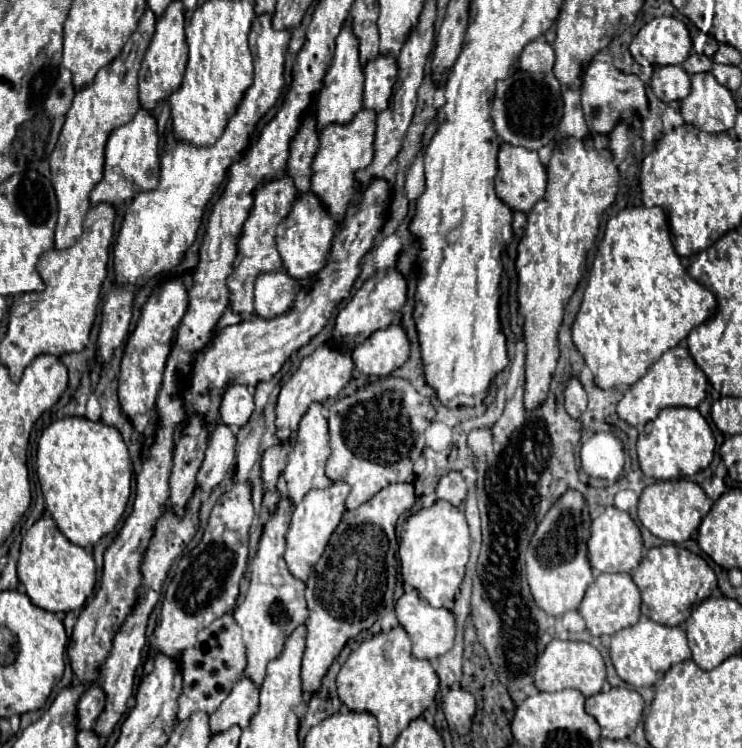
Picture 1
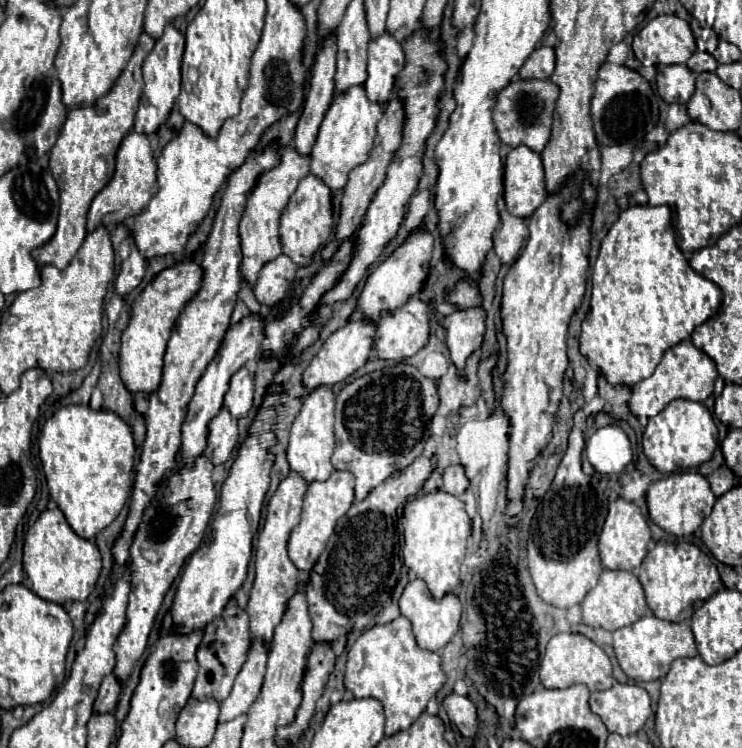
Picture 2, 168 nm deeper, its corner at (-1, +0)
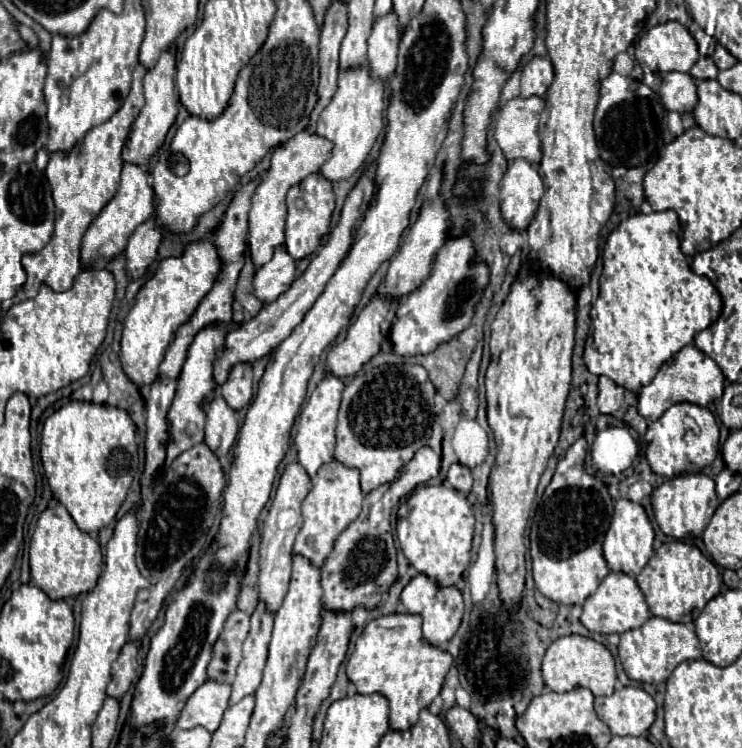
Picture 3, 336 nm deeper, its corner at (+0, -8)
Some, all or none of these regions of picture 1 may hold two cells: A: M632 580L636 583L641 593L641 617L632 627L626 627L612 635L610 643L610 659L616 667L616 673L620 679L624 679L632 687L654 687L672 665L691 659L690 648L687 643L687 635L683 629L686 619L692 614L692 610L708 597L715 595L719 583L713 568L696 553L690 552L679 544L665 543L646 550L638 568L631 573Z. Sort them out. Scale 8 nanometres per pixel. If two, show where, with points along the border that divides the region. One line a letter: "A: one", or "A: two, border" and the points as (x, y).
A: two, border (641, 614), (643, 613), (661, 624), (682, 626)

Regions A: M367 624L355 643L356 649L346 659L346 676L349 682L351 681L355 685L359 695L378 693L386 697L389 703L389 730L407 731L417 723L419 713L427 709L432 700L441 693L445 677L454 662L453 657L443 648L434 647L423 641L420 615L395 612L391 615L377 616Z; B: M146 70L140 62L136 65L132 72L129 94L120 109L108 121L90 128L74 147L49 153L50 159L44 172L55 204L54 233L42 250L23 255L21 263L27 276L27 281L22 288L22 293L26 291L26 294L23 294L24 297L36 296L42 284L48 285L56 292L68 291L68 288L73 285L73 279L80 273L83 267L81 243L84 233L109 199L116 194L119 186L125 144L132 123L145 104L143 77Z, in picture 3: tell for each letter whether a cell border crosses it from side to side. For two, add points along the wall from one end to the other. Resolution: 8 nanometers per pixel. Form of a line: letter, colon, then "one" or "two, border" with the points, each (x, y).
A: one
B: one

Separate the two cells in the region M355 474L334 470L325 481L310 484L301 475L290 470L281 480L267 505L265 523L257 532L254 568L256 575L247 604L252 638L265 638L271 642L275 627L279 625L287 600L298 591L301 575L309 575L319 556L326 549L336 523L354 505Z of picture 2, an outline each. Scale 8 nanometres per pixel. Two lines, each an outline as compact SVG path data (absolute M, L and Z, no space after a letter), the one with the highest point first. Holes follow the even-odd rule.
M290 470L289 475L281 480L277 490L267 505L267 516L265 523L257 532L258 539L255 544L256 553L254 568L256 575L250 591L249 602L247 604L247 614L250 618L250 631L252 638L265 638L271 642L275 627L279 625L287 600L298 591L302 573L291 562L288 555L288 542L293 528L298 525L302 513L304 495L308 491L309 484L301 475Z
M334 470L325 481L309 484L308 491L304 495L299 523L291 531L288 542L288 555L291 558L291 562L295 564L295 567L303 575L309 575L315 563L317 563L319 556L326 549L327 542L329 542L331 534L334 533L336 523L354 505L356 500L355 480L355 474L351 471Z

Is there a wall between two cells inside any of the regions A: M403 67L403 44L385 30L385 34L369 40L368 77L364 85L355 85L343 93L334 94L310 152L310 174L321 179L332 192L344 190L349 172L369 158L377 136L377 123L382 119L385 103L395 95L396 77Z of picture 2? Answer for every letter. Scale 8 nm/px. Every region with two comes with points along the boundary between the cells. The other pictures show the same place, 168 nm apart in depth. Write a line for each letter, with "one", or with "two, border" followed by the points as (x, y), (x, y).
A: two, border (364, 85), (365, 94), (371, 100), (384, 105)

